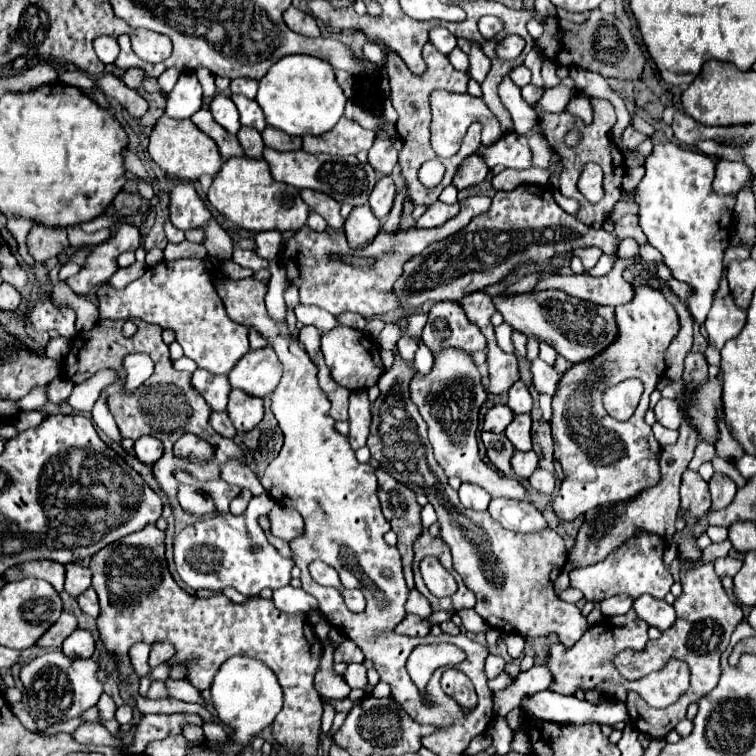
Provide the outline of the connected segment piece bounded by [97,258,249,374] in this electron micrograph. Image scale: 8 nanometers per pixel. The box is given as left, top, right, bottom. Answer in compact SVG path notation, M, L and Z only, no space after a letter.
M199 258L167 260L153 268L147 268L141 278L131 282L123 290L111 288L107 282L97 290L99 318L129 320L141 318L161 328L171 328L177 334L177 342L183 354L191 358L199 368L211 374L229 374L231 368L249 352L249 330L233 322L219 300L209 276L209 268Z

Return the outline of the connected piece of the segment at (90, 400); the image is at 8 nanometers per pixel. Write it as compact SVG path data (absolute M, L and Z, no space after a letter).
M103 370L103 372L97 372L93 378L89 378L87 382L83 384L77 384L73 388L73 394L69 398L69 406L75 410L75 412L91 412L93 404L97 402L99 398L99 392L117 380L117 374L113 370Z

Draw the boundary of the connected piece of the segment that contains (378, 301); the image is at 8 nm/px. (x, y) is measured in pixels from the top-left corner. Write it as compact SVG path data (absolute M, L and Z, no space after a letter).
M471 196L471 198L459 200L459 206L461 206L461 210L455 218L451 218L443 226L437 226L431 230L411 228L407 232L401 230L397 234L379 232L369 246L361 248L361 258L375 258L375 264L367 270L351 266L343 260L329 260L329 254L349 254L349 250L347 250L349 246L347 246L343 230L327 228L325 232L315 232L309 226L303 226L285 242L283 252L281 252L281 260L287 268L289 284L299 288L303 306L319 306L319 308L331 312L333 316L337 316L341 312L357 312L363 318L373 318L373 316L383 316L391 310L397 310L399 298L393 294L393 284L403 274L401 270L403 270L405 260L423 252L423 248L427 248L431 242L443 240L443 238L459 232L461 228L465 228L471 222L471 218L487 212L487 208L491 206L491 198Z

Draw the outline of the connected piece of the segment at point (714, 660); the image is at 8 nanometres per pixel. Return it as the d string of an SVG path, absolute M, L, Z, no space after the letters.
M681 538L679 544L679 558L681 562L697 562L699 566L691 568L691 570L681 570L679 572L679 580L683 586L683 594L675 600L675 610L677 610L677 624L673 624L669 630L665 630L661 634L661 638L649 640L647 646L641 652L633 652L633 650L623 650L613 658L615 668L619 670L619 674L625 680L639 680L655 670L661 670L671 658L683 660L689 666L691 672L691 686L687 688L687 692L671 706L667 708L651 708L637 692L629 692L627 698L627 706L637 710L641 720L635 720L635 728L643 734L649 734L649 738L665 738L665 734L669 734L679 720L685 718L687 706L691 702L697 702L701 696L705 696L707 692L711 692L721 676L721 668L719 668L719 656L721 652L727 648L729 644L729 636L735 630L735 626L739 624L739 620L743 620L743 610L735 604L733 598L729 598L719 582L719 576L713 570L711 562L699 562L701 560L701 550L697 546L695 538Z

